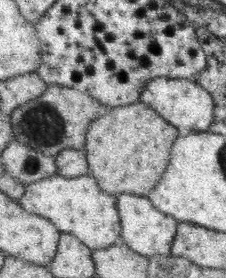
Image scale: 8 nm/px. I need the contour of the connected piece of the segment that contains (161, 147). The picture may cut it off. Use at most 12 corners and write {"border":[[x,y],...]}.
{"border":[[141,101],[86,129],[89,175],[147,196],[178,128]]}

